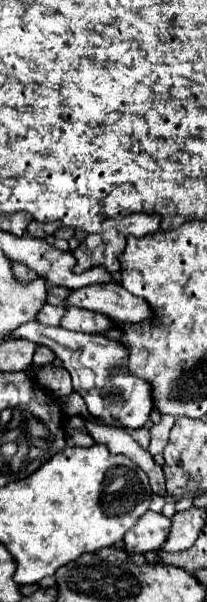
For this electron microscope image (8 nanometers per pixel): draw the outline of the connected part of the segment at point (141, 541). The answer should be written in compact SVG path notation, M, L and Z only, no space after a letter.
M148 510L130 532L126 532L124 546L128 552L152 552L158 550L168 534L170 534L172 520L166 518L164 514L156 514Z

